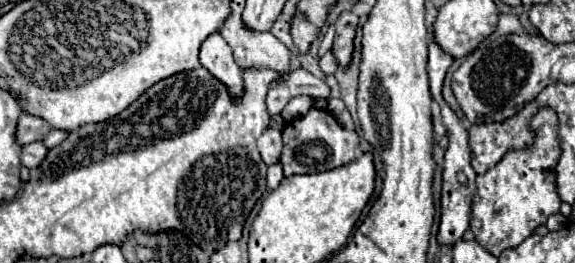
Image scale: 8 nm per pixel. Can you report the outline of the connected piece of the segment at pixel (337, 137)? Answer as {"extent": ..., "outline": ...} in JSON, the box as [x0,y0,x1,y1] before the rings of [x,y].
{"extent":[283,109,359,177],"outline":[[[311,109],[305,117],[293,119],[283,129],[283,173],[285,177],[297,173],[319,173],[329,171],[341,165],[351,163],[357,157],[359,135],[355,131],[347,131],[337,123],[337,119],[325,109]]]}

